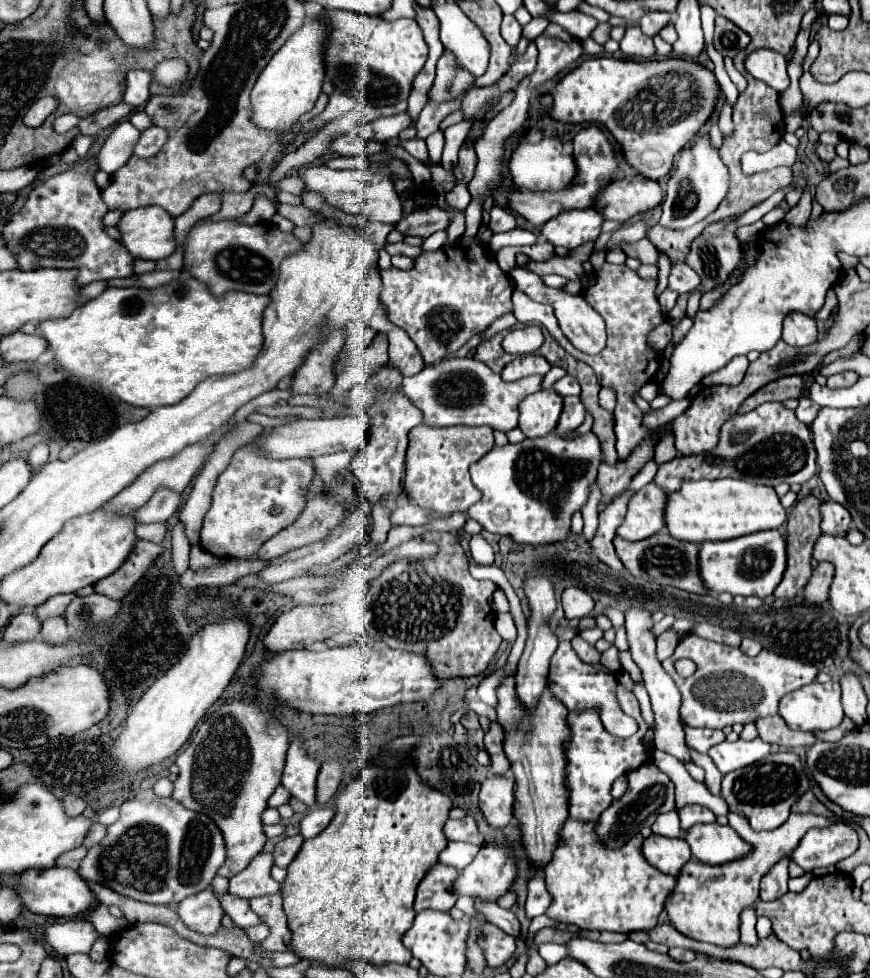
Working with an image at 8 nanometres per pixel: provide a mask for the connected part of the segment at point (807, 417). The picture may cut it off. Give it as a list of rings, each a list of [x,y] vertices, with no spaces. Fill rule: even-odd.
[[[801,397],[801,399],[799,399],[799,407],[797,407],[795,415],[797,415],[797,419],[799,419],[801,423],[805,423],[805,425],[811,425],[811,423],[813,423],[813,419],[817,417],[819,409],[821,409],[819,405],[815,405],[815,403],[811,403],[809,399]]]

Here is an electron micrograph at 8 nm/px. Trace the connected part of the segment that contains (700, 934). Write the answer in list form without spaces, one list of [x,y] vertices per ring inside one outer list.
[[[729,813],[729,825],[737,831],[739,837],[745,837],[745,841],[753,845],[753,853],[747,853],[745,857],[741,857],[741,861],[729,861],[715,867],[701,861],[687,861],[677,875],[669,901],[665,901],[665,911],[671,925],[683,935],[697,941],[713,943],[719,947],[735,945],[739,941],[739,913],[759,899],[761,877],[771,869],[773,863],[777,863],[781,857],[787,857],[811,827],[829,827],[833,823],[837,821],[813,813],[791,813],[781,827],[757,833],[749,827],[745,817]]]

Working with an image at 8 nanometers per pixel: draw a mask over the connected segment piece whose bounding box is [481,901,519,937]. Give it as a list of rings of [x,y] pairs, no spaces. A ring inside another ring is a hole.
[[[485,901],[485,905],[481,905],[481,913],[487,917],[489,923],[501,927],[505,933],[509,933],[513,937],[519,937],[519,921],[511,911],[501,909],[497,903]]]

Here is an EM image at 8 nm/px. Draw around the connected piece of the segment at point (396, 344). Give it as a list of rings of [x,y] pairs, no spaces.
[[[375,313],[371,319],[373,329],[387,329],[389,335],[389,361],[403,373],[415,375],[419,373],[425,363],[421,361],[421,353],[417,353],[417,345],[409,341],[409,335],[393,323],[387,323],[381,313]]]

